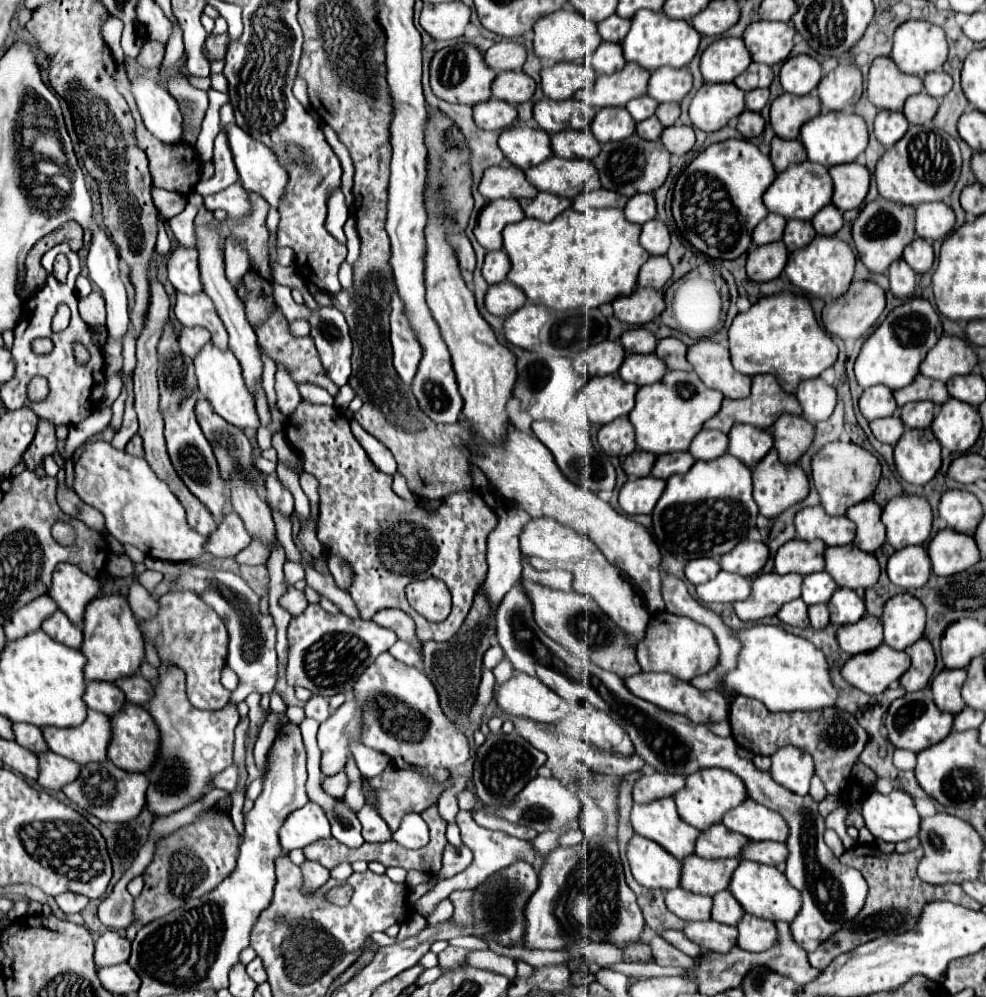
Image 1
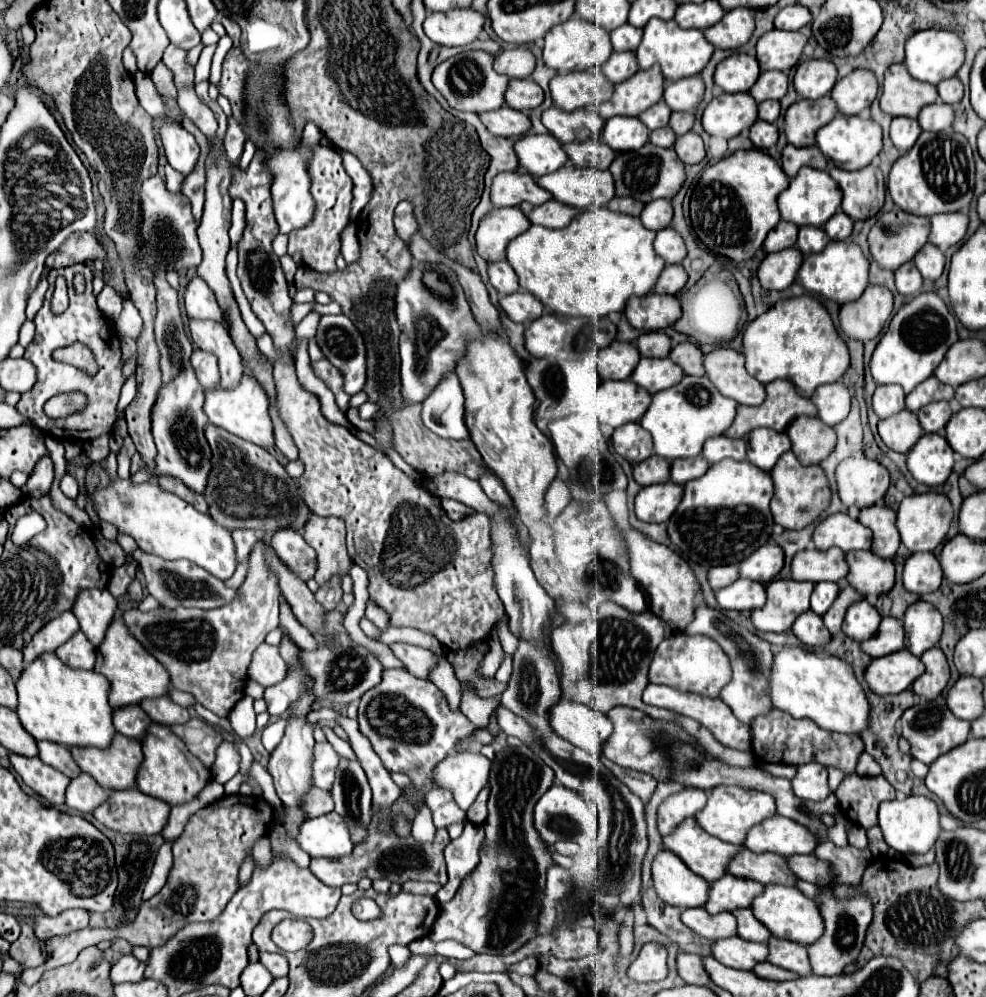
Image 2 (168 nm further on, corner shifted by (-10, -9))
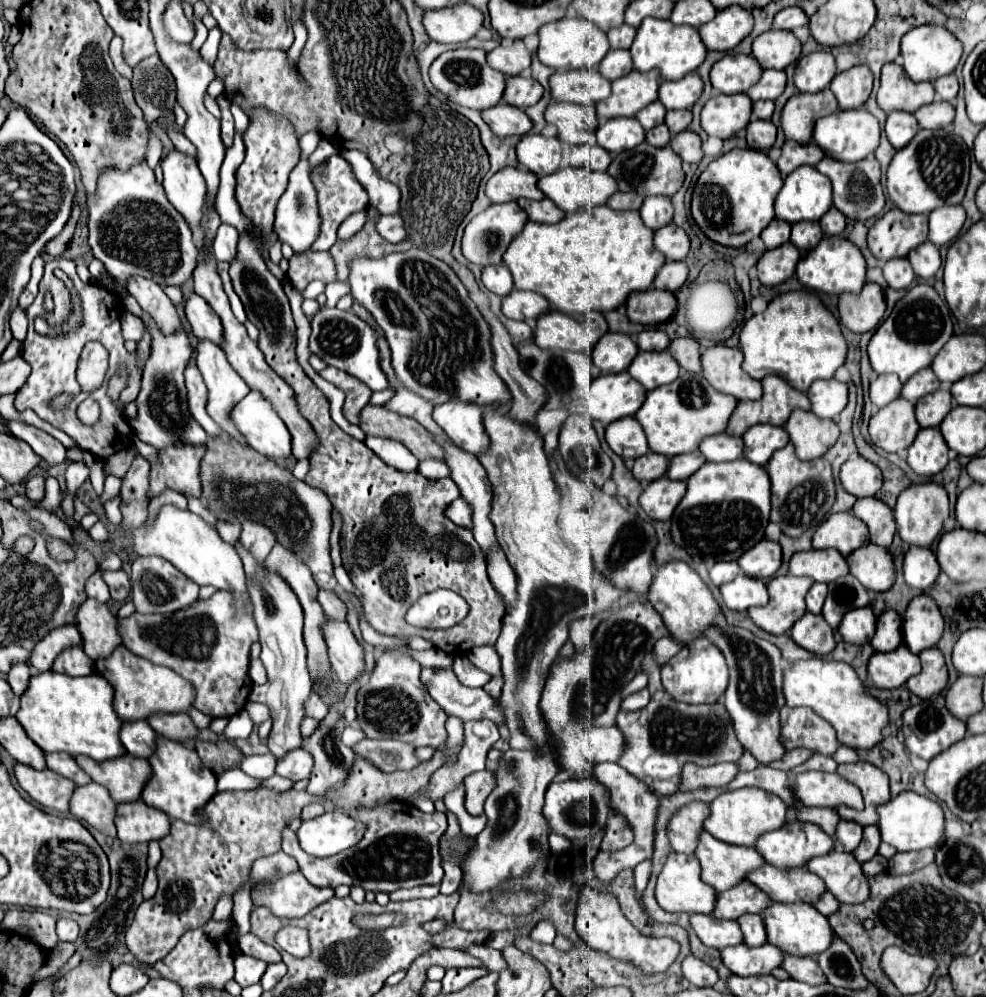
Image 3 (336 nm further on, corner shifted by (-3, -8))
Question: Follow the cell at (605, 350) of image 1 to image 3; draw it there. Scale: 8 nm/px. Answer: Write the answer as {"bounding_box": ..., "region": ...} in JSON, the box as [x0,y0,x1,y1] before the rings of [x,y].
{"bounding_box":[592,331,638,373],"region":[[[608,331],[596,343],[592,351],[592,359],[602,373],[620,373],[628,369],[636,353],[638,353],[638,345],[632,341],[630,335]]]}

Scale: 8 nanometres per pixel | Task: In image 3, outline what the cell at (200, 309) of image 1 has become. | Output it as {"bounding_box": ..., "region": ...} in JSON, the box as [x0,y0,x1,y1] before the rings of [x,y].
{"bounding_box":[196,341,250,447],"region":[[[200,341],[200,343],[198,343],[196,363],[198,363],[198,369],[200,369],[200,373],[202,373],[202,377],[204,377],[206,385],[208,385],[208,391],[210,391],[210,393],[208,393],[208,407],[206,407],[206,409],[208,409],[208,415],[210,415],[236,443],[248,447],[244,435],[242,435],[242,433],[236,429],[236,425],[230,421],[230,413],[232,413],[232,409],[236,407],[236,403],[242,401],[242,399],[248,395],[250,387],[248,387],[248,385],[244,383],[244,379],[240,379],[238,373],[232,369],[232,365],[230,365],[228,359],[226,359],[226,353],[224,353],[220,347],[210,345],[210,341]]]}

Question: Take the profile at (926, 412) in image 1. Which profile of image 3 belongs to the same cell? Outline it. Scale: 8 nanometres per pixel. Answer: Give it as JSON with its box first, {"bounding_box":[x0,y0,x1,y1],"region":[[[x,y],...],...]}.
{"bounding_box":[916,389,952,427],"region":[[[938,389],[924,395],[916,403],[916,419],[920,427],[938,427],[940,421],[952,409],[952,393],[948,389]]]}

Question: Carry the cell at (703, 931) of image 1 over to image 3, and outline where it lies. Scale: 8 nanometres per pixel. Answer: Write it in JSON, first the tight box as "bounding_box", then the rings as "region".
{"bounding_box":[722,945,784,975],"region":[[[736,945],[722,949],[722,961],[724,965],[736,973],[736,975],[766,975],[772,969],[780,967],[784,959],[784,951],[776,945],[762,945],[762,947],[748,947],[748,945]]]}

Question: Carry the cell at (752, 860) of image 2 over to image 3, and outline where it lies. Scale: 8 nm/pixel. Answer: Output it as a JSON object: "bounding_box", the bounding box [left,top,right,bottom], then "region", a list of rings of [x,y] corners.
{"bounding_box":[748,863,826,905],"region":[[[766,863],[760,869],[752,871],[748,879],[764,893],[768,893],[772,901],[778,901],[778,903],[804,901],[814,905],[826,891],[824,881],[814,873],[810,873],[806,867],[782,871]]]}

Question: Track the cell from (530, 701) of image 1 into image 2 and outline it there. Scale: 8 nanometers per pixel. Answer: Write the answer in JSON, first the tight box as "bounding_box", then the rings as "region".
{"bounding_box":[547,698,611,754],"region":[[[559,698],[547,712],[549,726],[555,734],[577,748],[601,754],[601,744],[611,734],[611,720],[591,706]]]}

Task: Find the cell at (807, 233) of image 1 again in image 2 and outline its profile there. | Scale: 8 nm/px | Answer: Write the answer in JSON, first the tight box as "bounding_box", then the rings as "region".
{"bounding_box":[797,226,829,256],"region":[[[803,226],[799,228],[799,240],[797,240],[797,248],[801,250],[803,256],[809,254],[817,254],[827,246],[829,238],[825,234],[823,228],[813,228],[813,226]]]}

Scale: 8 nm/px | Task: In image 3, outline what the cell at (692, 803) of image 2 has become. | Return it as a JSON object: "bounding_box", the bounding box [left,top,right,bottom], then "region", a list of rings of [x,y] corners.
{"bounding_box":[668,803,710,855],"region":[[[690,803],[676,811],[668,825],[668,837],[676,853],[692,855],[698,847],[700,833],[704,831],[704,821],[708,819],[710,807],[706,803]]]}

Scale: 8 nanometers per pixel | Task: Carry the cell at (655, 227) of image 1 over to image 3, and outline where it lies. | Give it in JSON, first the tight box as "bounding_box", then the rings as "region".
{"bounding_box":[654,223,690,261],"region":[[[674,223],[662,227],[654,233],[654,245],[670,261],[682,261],[682,259],[686,259],[686,255],[690,251],[690,239],[688,239],[686,231],[676,227]]]}

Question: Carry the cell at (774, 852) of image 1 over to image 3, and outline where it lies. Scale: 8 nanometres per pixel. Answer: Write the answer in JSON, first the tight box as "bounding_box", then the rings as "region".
{"bounding_box":[808,851,870,903],"region":[[[830,851],[824,857],[808,861],[808,871],[824,879],[828,891],[840,903],[864,903],[870,895],[868,879],[852,853]]]}

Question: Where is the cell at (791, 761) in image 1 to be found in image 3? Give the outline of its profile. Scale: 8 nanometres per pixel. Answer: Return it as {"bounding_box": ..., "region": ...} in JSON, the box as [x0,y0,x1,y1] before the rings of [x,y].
{"bounding_box":[796,773,864,809],"region":[[[800,773],[796,775],[796,795],[808,807],[838,809],[840,805],[864,809],[862,793],[838,773]]]}

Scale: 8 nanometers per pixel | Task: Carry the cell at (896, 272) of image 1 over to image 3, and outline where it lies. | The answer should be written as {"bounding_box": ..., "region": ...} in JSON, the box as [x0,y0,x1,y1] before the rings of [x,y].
{"bounding_box":[882,259,914,289],"region":[[[890,259],[882,267],[884,279],[892,289],[908,289],[914,281],[914,271],[910,267],[910,261],[906,259]]]}

